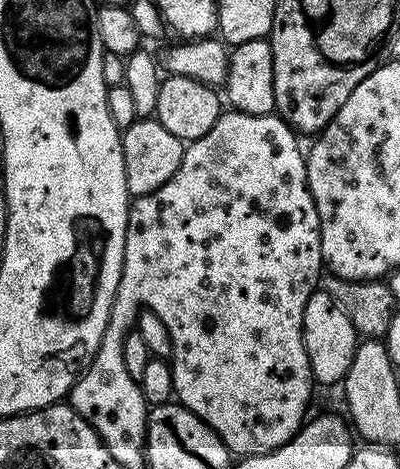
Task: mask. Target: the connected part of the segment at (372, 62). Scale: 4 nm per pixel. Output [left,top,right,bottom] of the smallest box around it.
[273,51,379,135]

